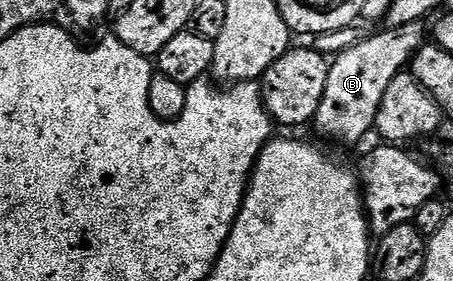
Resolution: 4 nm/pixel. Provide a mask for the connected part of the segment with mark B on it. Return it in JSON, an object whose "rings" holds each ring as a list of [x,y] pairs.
{"rings":[[[424,21],[406,23],[402,27],[384,27],[381,33],[365,36],[331,58],[326,95],[322,95],[322,107],[318,107],[314,122],[314,128],[326,140],[336,140],[340,145],[356,145],[368,132],[371,134],[375,130],[382,95],[386,95],[386,87],[394,83],[398,74],[409,68],[416,52],[426,43],[424,27]]]}

